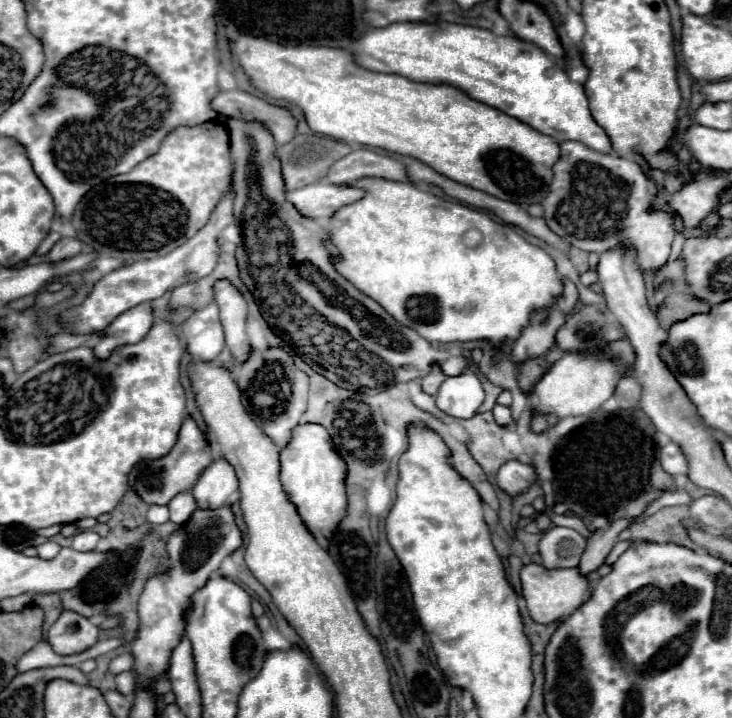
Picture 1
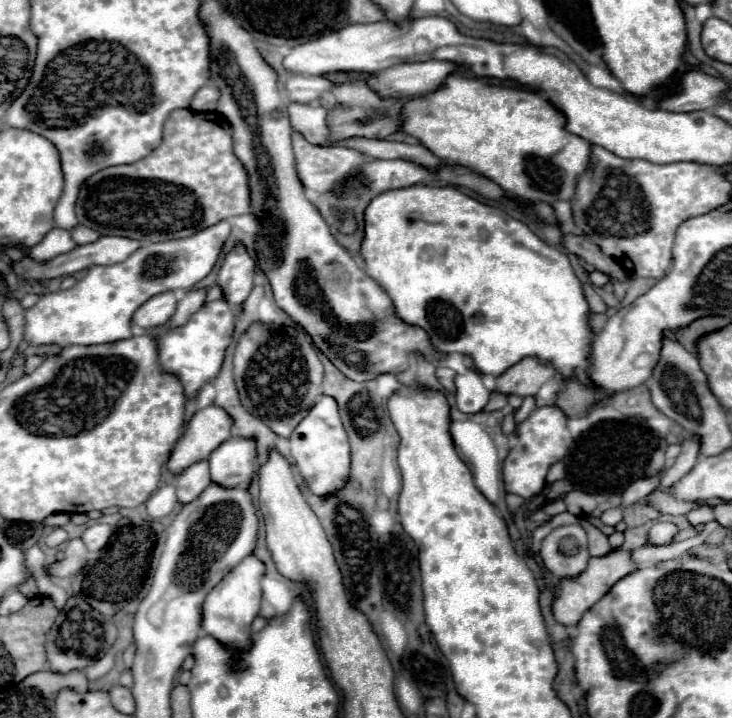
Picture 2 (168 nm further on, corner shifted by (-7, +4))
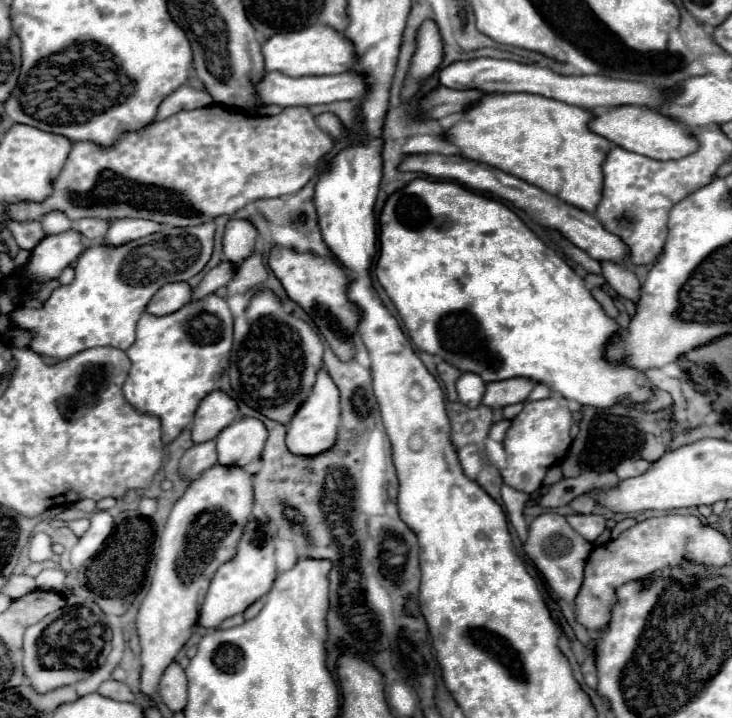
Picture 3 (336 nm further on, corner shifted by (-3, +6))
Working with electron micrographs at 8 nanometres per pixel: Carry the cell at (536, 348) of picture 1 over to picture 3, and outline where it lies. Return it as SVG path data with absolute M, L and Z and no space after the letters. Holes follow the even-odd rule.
M505 379L499 383L487 383L487 391L483 395L483 405L487 407L505 407L513 403L521 403L529 397L535 383L531 379Z

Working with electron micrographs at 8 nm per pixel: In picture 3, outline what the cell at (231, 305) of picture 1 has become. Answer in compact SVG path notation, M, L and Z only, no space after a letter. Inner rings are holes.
M231 219L225 225L223 257L225 259L235 259L235 263L241 265L253 253L257 235L259 233L249 219Z

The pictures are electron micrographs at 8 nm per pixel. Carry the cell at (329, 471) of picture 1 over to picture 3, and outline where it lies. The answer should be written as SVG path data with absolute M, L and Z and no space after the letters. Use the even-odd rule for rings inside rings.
M319 371L317 373L317 381L311 389L311 395L303 401L303 405L299 407L299 411L293 415L291 423L287 425L287 447L291 453L295 455L319 455L327 449L331 449L335 445L335 437L339 431L339 417L341 409L339 409L339 389L333 383L333 379L329 377L327 371Z

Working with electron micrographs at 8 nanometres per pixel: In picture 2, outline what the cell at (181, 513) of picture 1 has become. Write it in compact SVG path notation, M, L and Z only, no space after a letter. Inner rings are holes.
M199 461L199 463L187 467L187 469L175 479L177 499L179 499L183 505L187 505L187 503L195 501L209 485L211 485L209 465L207 465L207 461Z

